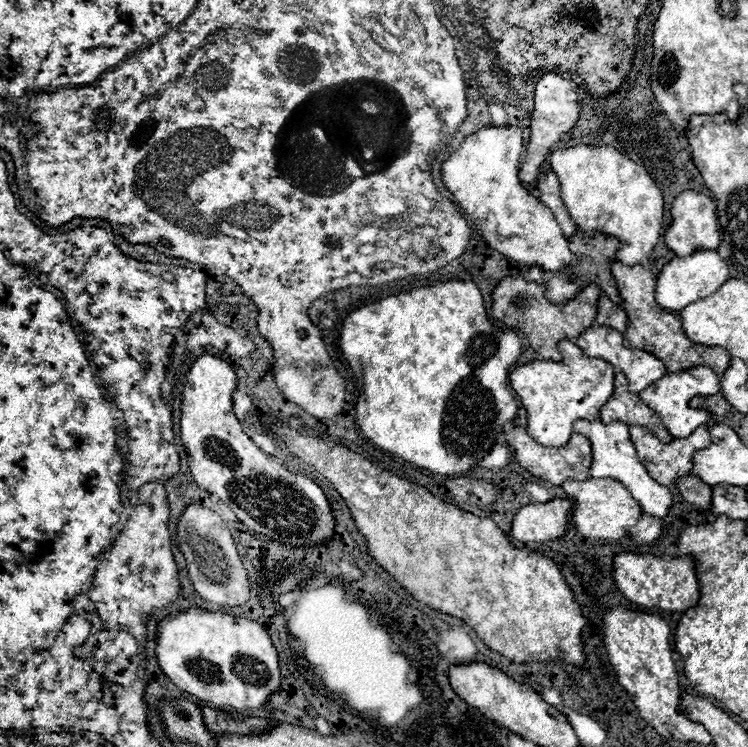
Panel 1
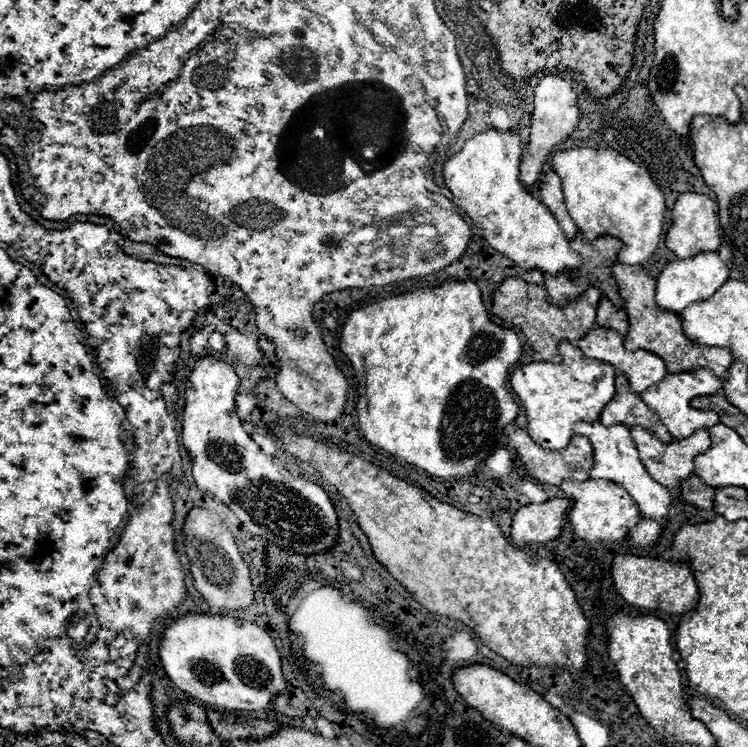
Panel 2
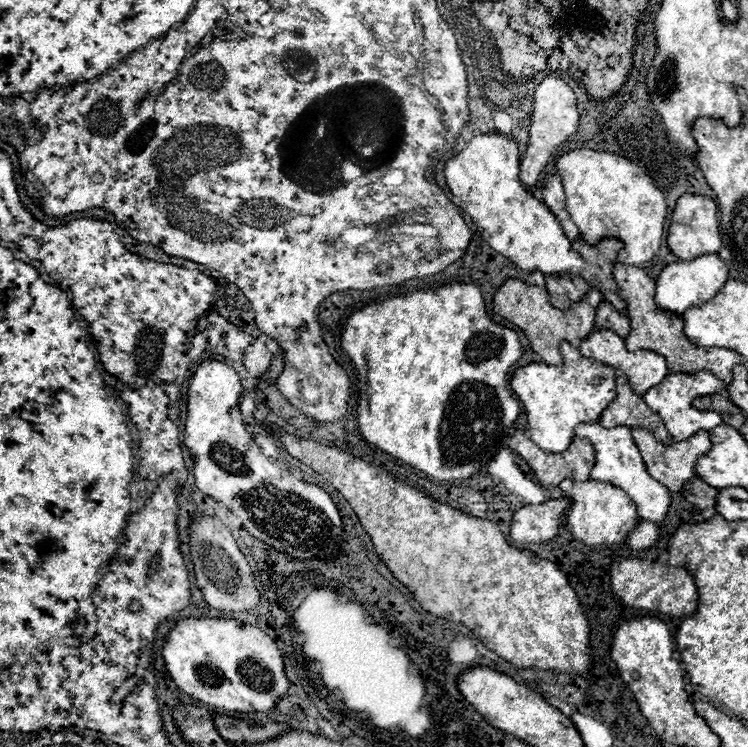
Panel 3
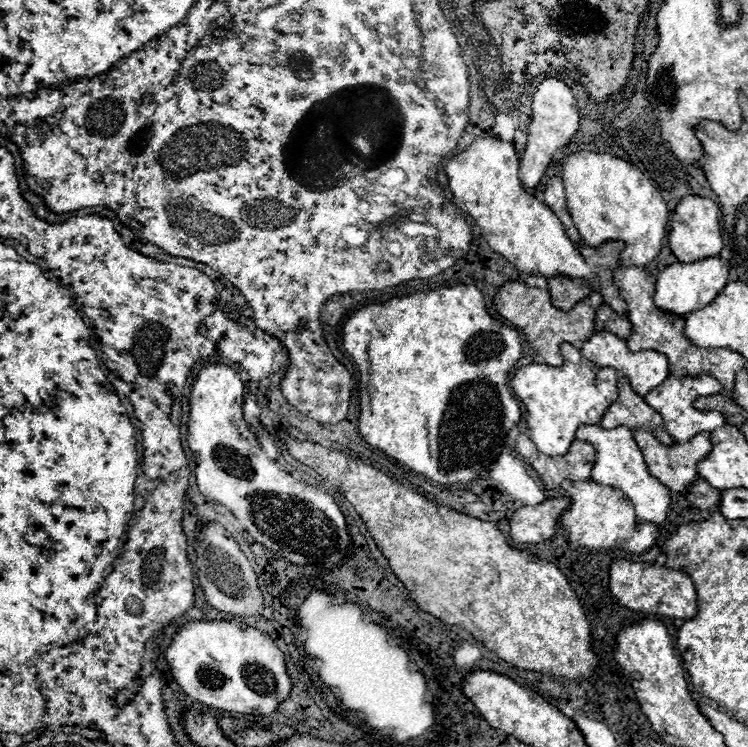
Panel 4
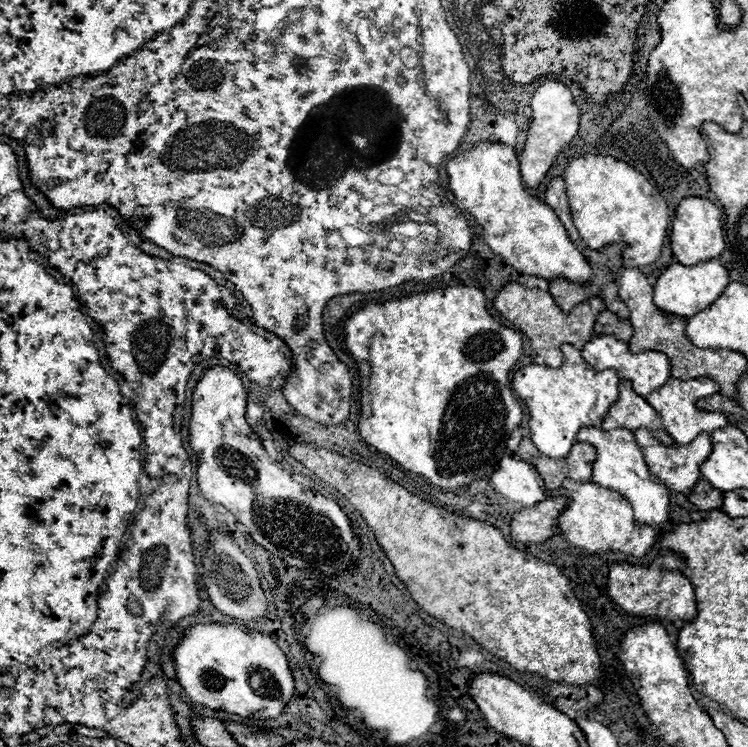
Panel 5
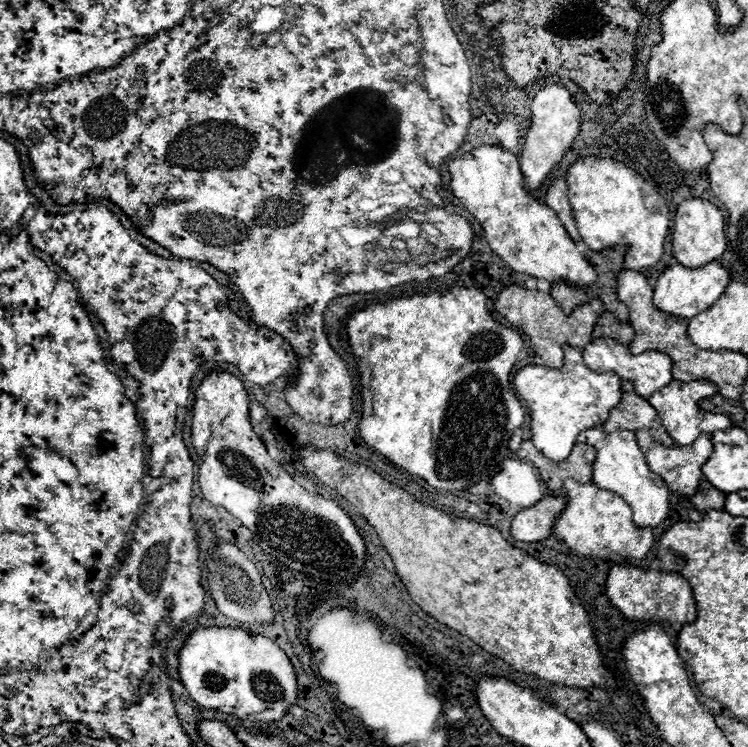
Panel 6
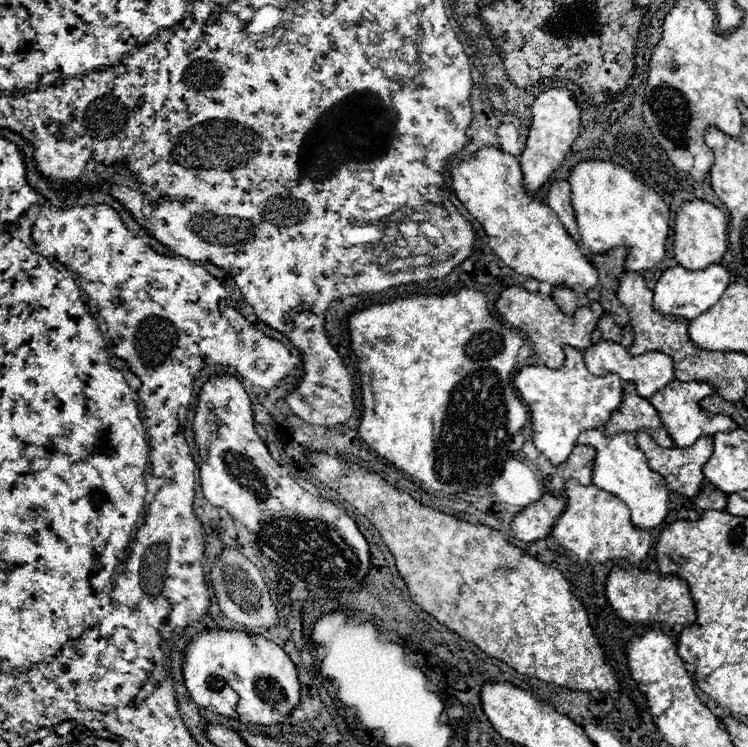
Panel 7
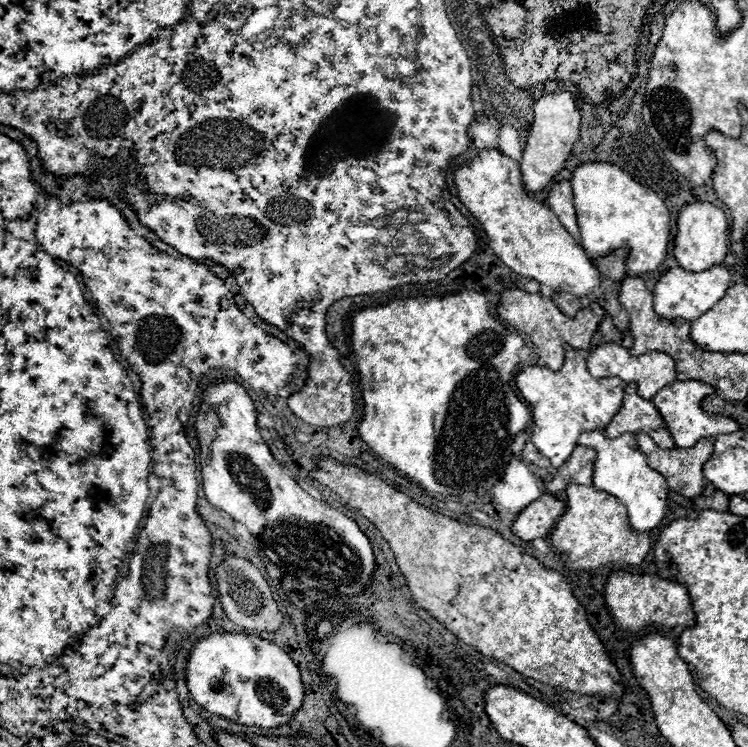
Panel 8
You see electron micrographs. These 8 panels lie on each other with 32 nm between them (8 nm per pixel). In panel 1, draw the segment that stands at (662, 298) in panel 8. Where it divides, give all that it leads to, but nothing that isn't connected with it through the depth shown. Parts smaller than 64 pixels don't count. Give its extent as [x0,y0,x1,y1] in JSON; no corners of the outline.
[656,250,728,310]

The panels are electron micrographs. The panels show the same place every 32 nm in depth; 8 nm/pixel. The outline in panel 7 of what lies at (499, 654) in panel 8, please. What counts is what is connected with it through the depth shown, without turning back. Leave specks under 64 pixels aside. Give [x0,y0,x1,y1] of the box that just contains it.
[306,452,620,692]

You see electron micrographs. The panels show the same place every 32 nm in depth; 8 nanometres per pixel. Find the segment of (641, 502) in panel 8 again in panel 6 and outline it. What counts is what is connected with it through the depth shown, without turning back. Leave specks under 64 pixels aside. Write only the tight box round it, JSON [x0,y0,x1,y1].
[578,428,670,526]

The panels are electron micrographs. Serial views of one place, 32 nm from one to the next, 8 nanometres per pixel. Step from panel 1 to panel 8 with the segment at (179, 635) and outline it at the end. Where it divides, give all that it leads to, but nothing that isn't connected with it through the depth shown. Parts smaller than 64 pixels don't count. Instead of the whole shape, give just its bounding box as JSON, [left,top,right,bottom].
[186,632,302,728]

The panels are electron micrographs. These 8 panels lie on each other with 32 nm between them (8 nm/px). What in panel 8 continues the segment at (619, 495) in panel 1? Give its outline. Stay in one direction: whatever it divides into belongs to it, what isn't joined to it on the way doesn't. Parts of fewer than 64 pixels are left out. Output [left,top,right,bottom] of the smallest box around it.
[550,482,652,570]

